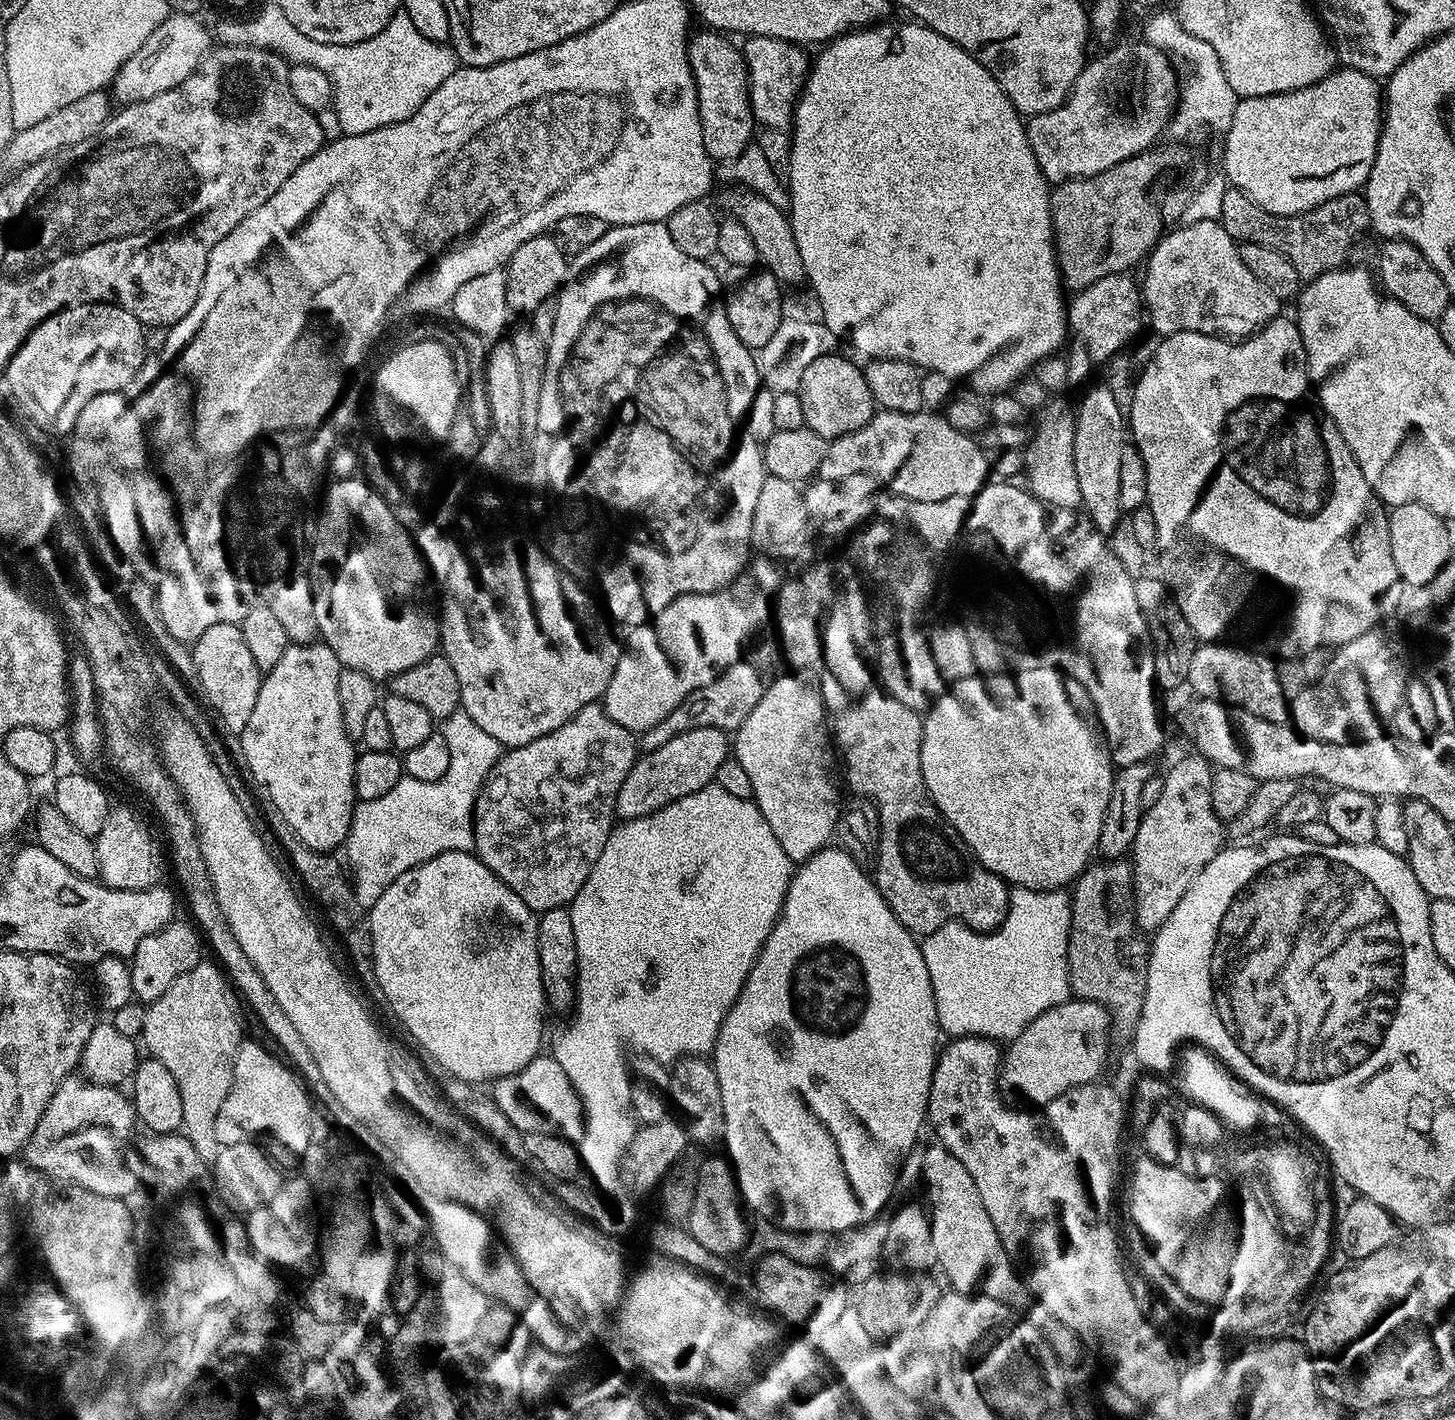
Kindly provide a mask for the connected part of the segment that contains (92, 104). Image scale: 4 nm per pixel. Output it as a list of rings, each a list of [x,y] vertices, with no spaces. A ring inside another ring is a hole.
[[[107,91],[91,92],[84,98],[70,102],[70,106],[62,106],[62,110],[54,110],[50,118],[42,118],[35,126],[26,126],[12,134],[11,142],[2,153],[2,160],[8,170],[19,170],[38,160],[44,160],[56,152],[70,146],[78,146],[78,142],[86,142],[86,138],[94,138],[100,128],[114,111],[114,100]]]

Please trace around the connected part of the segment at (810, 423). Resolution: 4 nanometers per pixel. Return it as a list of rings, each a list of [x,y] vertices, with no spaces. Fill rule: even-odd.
[[[840,355],[814,358],[814,362],[806,366],[806,374],[802,374],[799,390],[804,427],[814,430],[814,434],[822,434],[822,438],[828,441],[854,430],[862,430],[862,426],[866,426],[874,415],[870,386],[866,386],[863,367]]]

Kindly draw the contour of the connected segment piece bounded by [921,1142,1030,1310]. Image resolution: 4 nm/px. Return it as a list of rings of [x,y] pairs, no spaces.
[[[932,1142],[928,1149],[923,1149],[924,1165],[921,1167],[922,1184],[928,1187],[928,1204],[926,1203],[926,1211],[930,1217],[930,1230],[933,1234],[933,1242],[935,1253],[937,1254],[937,1262],[935,1267],[944,1271],[944,1276],[949,1280],[951,1287],[957,1292],[965,1294],[975,1294],[977,1296],[989,1296],[992,1300],[997,1300],[1003,1304],[1007,1304],[1010,1308],[1024,1310],[1028,1300],[1030,1304],[1030,1293],[1028,1285],[1024,1283],[1021,1273],[1018,1271],[1014,1258],[1006,1250],[1006,1246],[1002,1246],[1002,1238],[998,1238],[998,1230],[994,1230],[994,1222],[990,1222],[990,1214],[986,1214],[986,1206],[982,1206],[982,1194],[978,1194],[978,1186],[974,1186],[974,1178],[970,1178],[970,1174],[966,1171],[966,1166],[962,1166],[962,1162],[958,1162],[958,1158],[954,1158],[954,1154],[950,1154],[950,1150],[946,1150],[938,1142]]]

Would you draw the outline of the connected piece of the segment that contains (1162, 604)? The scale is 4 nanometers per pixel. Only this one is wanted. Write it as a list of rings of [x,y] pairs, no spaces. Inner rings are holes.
[[[1159,575],[1139,576],[1134,579],[1134,598],[1138,598],[1138,606],[1146,618],[1146,626],[1150,638],[1157,645],[1164,644],[1167,640],[1176,640],[1174,645],[1168,644],[1165,648],[1155,649],[1154,670],[1156,671],[1156,684],[1161,689],[1176,688],[1180,683],[1185,683],[1188,675],[1188,667],[1192,665],[1192,655],[1198,646],[1196,635],[1190,630],[1186,618],[1182,618],[1182,610],[1178,610],[1176,599],[1168,590],[1168,585],[1164,583]]]

